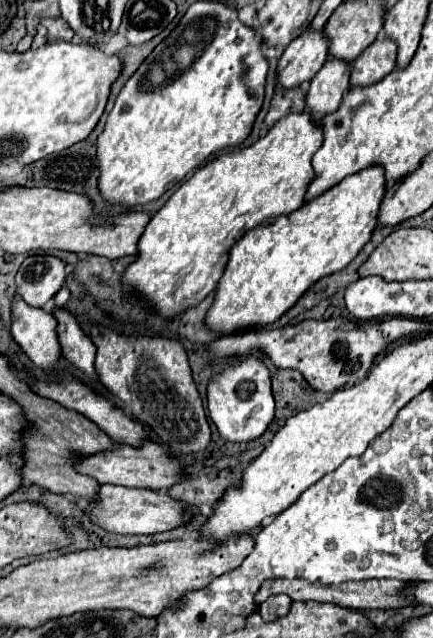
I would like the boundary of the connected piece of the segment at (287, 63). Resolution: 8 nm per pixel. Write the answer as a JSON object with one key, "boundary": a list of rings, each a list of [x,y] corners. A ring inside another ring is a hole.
{"boundary":[[[306,27],[298,39],[294,39],[278,61],[278,83],[282,87],[296,87],[310,81],[328,59],[326,35]]]}

